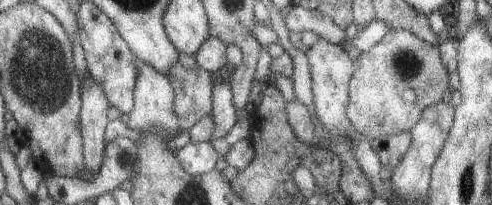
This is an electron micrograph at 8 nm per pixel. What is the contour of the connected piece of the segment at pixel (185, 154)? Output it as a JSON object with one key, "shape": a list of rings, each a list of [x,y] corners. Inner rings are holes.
{"shape":[[[191,139],[185,146],[176,150],[176,159],[182,163],[182,169],[194,176],[211,172],[220,156],[212,147],[212,143],[196,143]]]}

